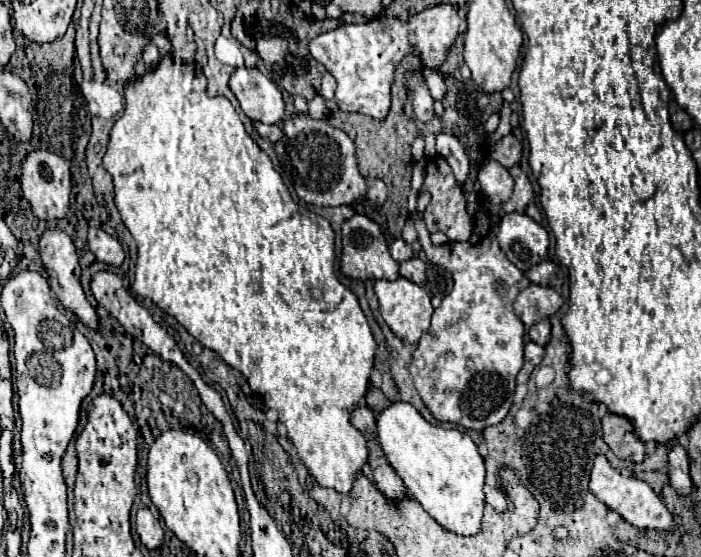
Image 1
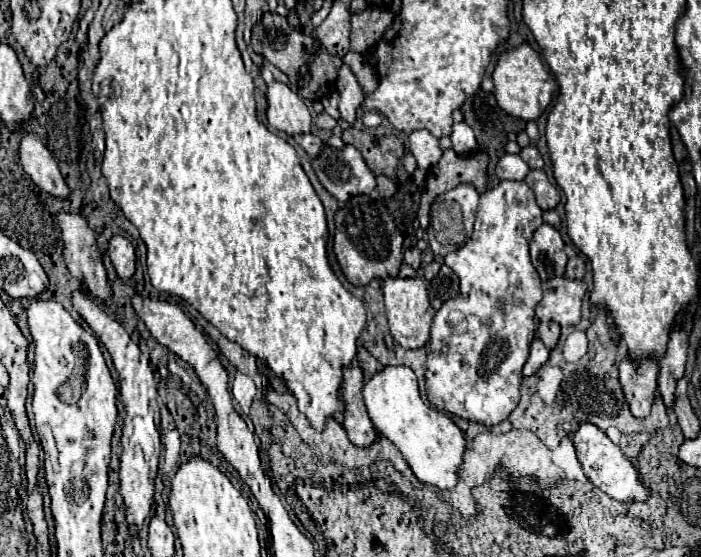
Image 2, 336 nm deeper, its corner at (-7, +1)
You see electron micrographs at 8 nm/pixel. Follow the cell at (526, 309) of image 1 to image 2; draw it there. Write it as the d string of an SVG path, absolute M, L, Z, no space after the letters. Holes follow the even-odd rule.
M550 278L543 282L542 289L542 301L535 308L541 322L554 321L560 326L574 326L580 322L580 306L586 294L586 284L582 280Z

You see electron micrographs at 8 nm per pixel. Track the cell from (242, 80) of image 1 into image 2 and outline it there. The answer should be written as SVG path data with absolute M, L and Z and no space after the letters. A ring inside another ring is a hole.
M282 82L268 84L266 100L268 100L266 118L272 128L286 132L290 136L310 132L312 116L306 104L300 100L300 96L294 94L286 84Z

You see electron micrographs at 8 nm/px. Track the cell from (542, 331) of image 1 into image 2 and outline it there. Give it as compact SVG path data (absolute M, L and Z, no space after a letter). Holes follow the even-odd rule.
M540 322L538 326L538 338L544 342L548 350L552 350L558 344L560 337L560 326L556 322Z

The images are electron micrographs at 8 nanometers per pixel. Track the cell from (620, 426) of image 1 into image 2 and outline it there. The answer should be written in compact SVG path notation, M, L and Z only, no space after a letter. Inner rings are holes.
M624 358L620 362L620 386L632 416L646 418L650 414L658 396L658 370L660 366L650 358L644 362L630 362Z

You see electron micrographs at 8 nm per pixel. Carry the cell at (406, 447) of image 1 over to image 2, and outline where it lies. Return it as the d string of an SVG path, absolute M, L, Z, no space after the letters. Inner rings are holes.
M388 366L374 374L364 384L364 402L376 432L388 438L402 452L414 476L422 484L430 484L440 490L452 490L458 484L466 452L466 436L452 418L424 404L418 392L416 374L408 366Z

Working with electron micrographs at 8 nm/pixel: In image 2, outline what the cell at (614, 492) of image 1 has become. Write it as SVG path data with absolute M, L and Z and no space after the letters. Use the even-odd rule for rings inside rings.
M588 422L582 424L574 432L572 442L574 442L576 456L578 456L578 462L582 464L584 474L604 494L608 494L610 498L614 498L618 502L646 502L650 498L650 488L644 486L638 470L632 466L632 462L622 454L622 450L616 444L612 444L612 440L598 426L588 424Z

